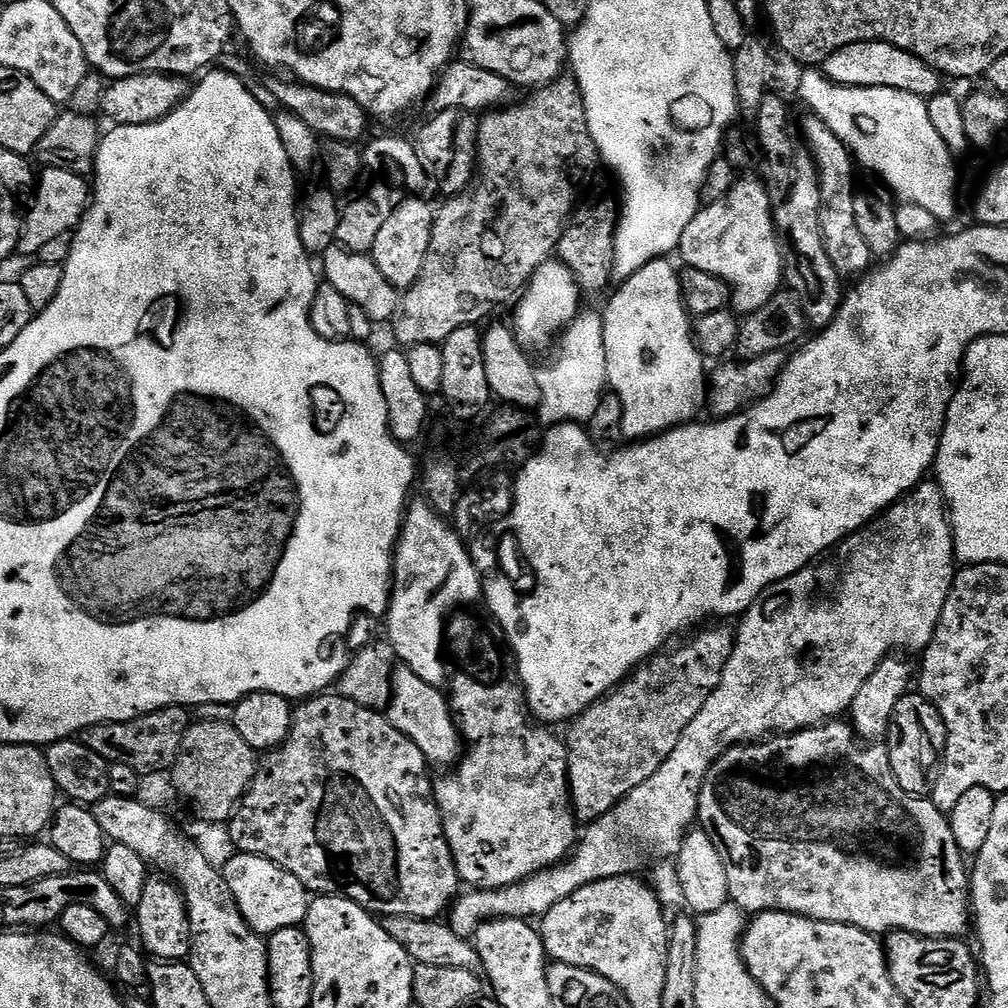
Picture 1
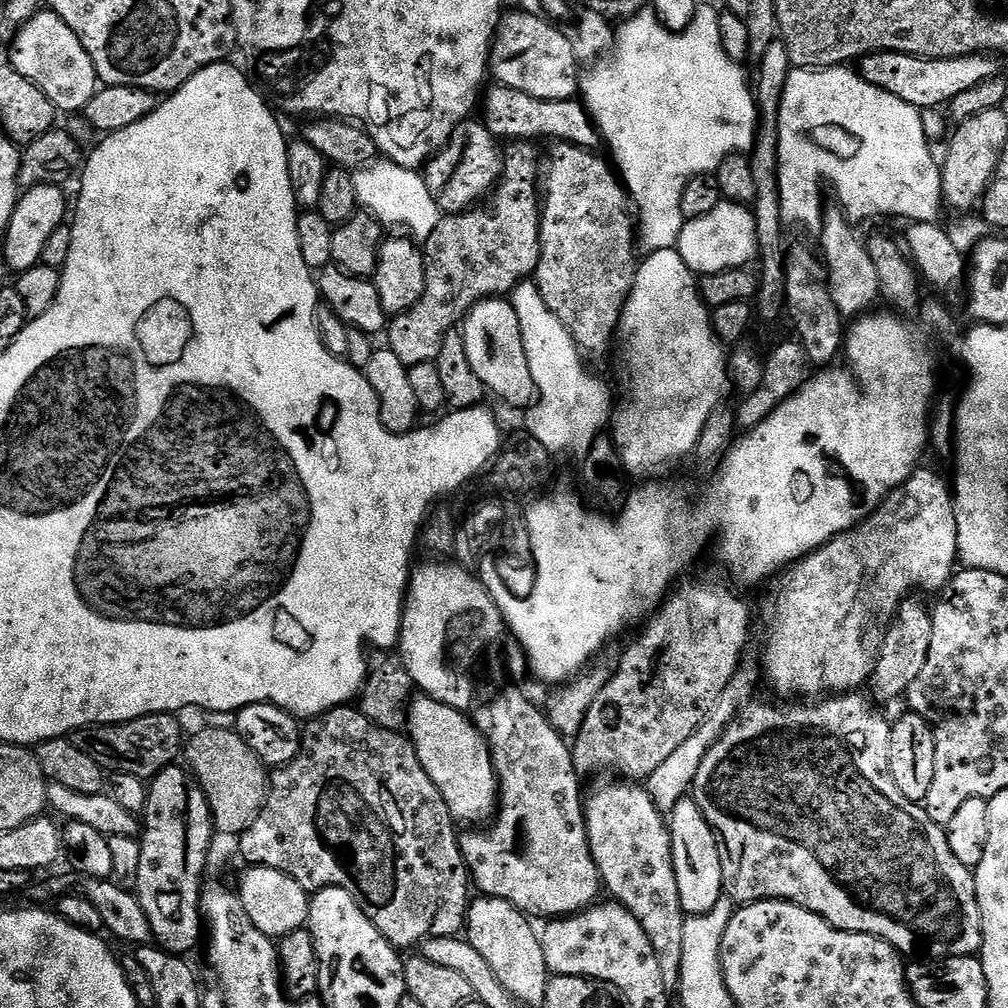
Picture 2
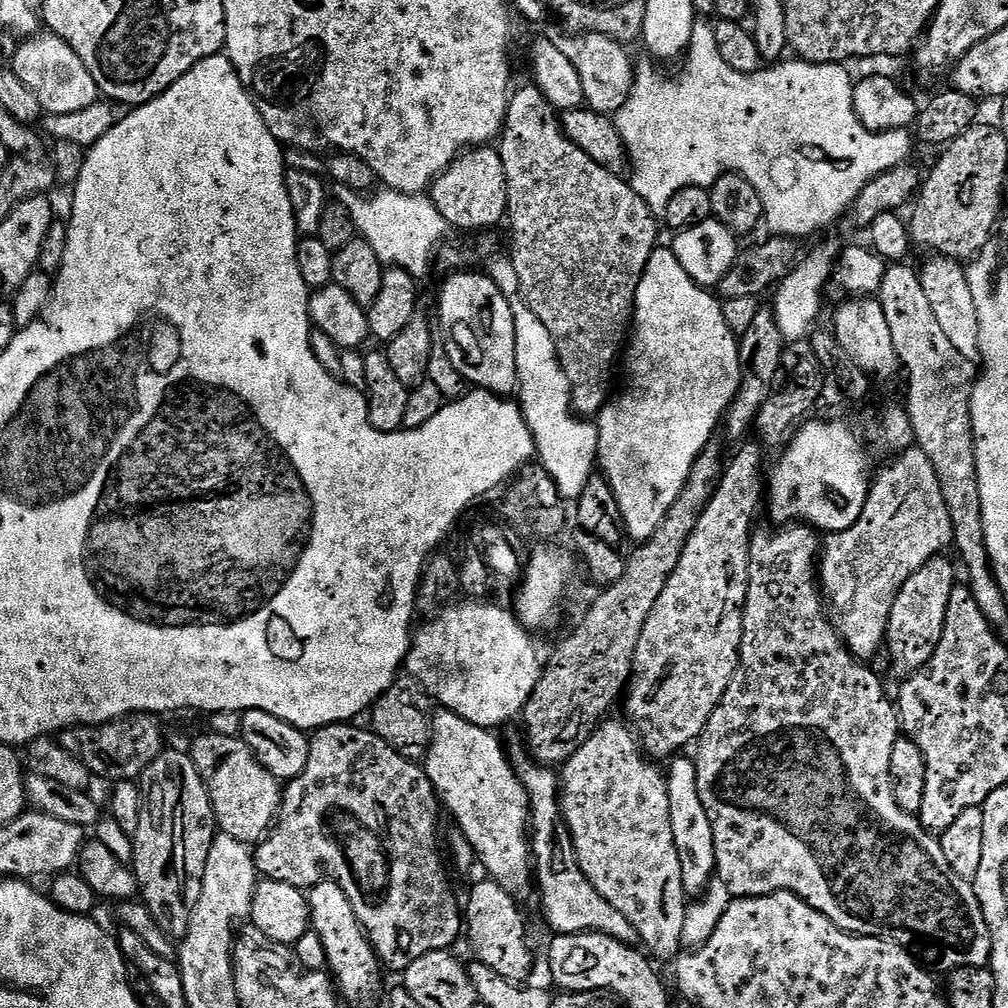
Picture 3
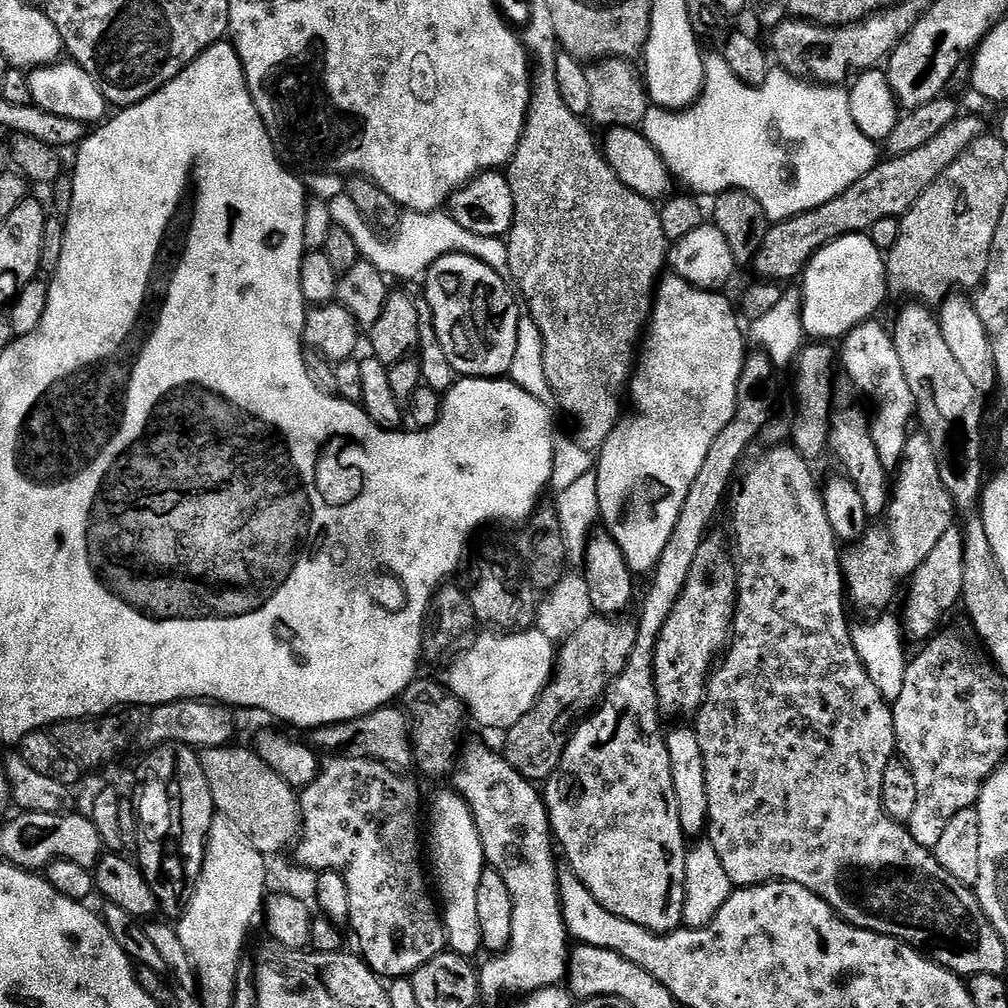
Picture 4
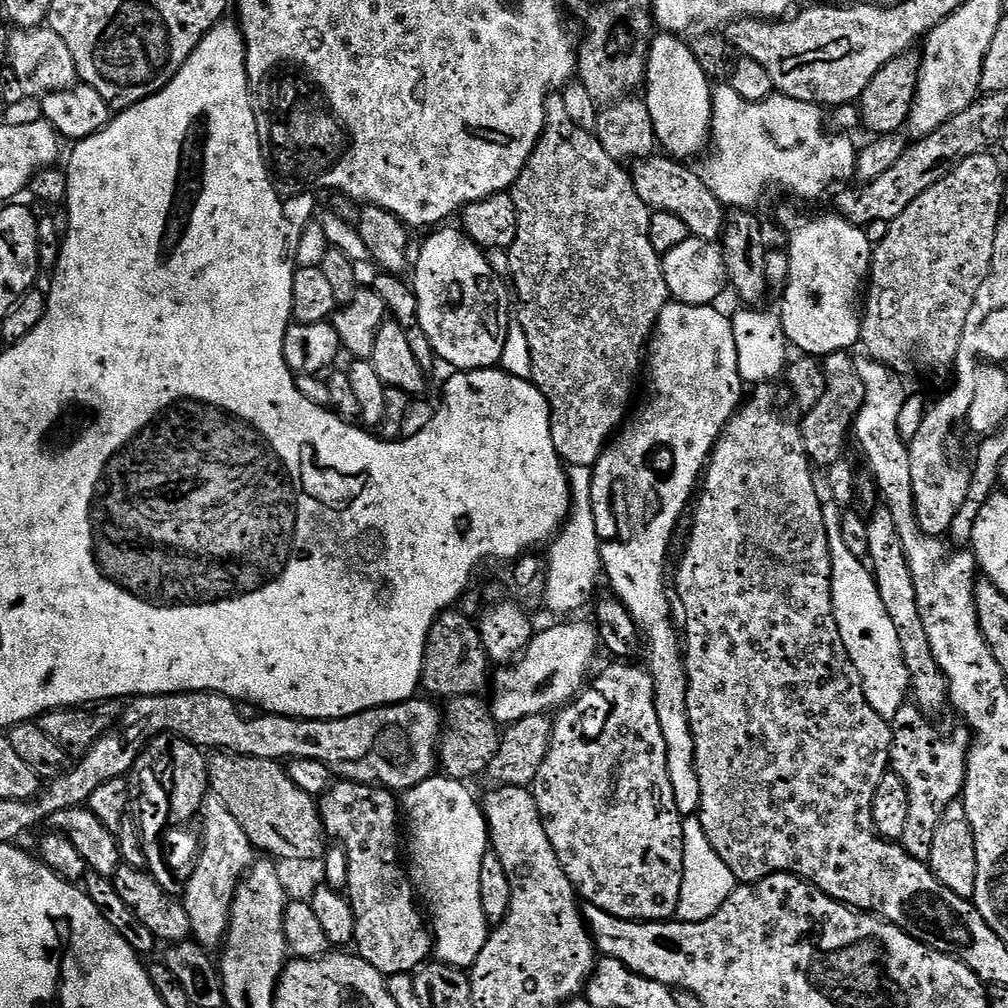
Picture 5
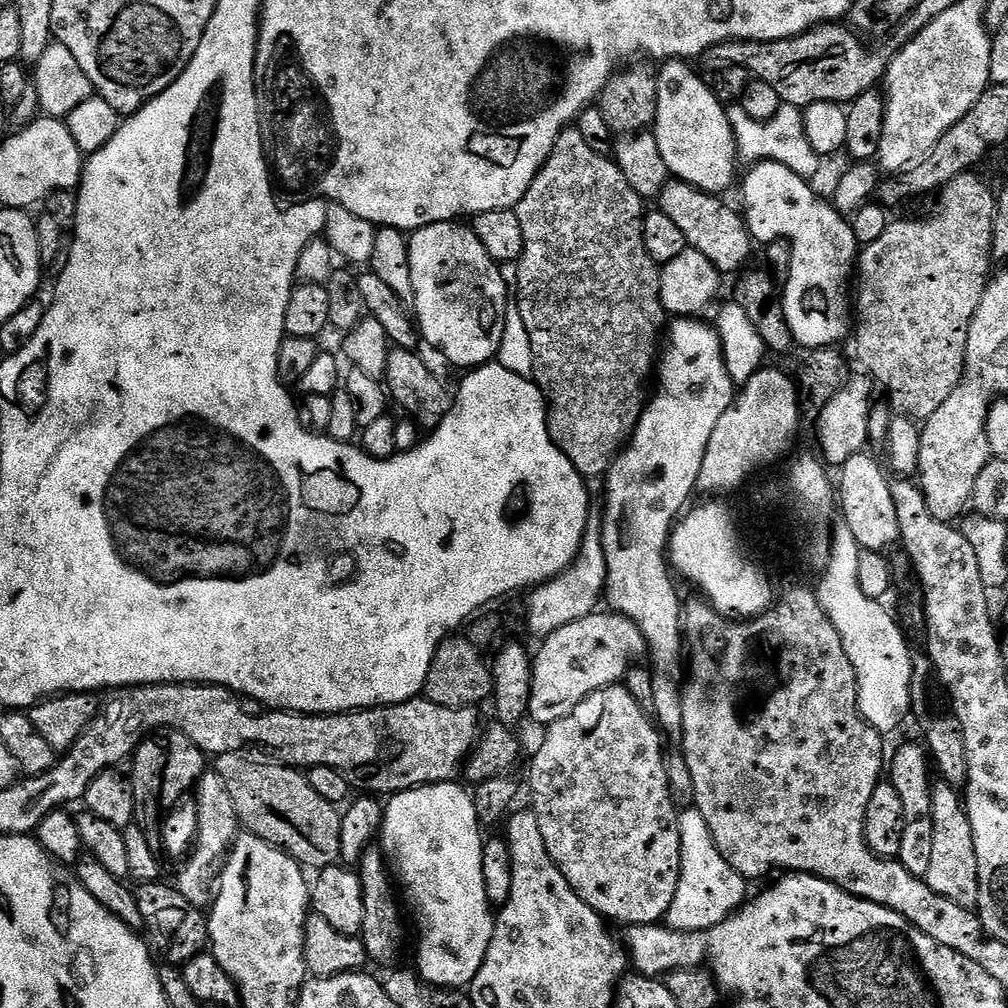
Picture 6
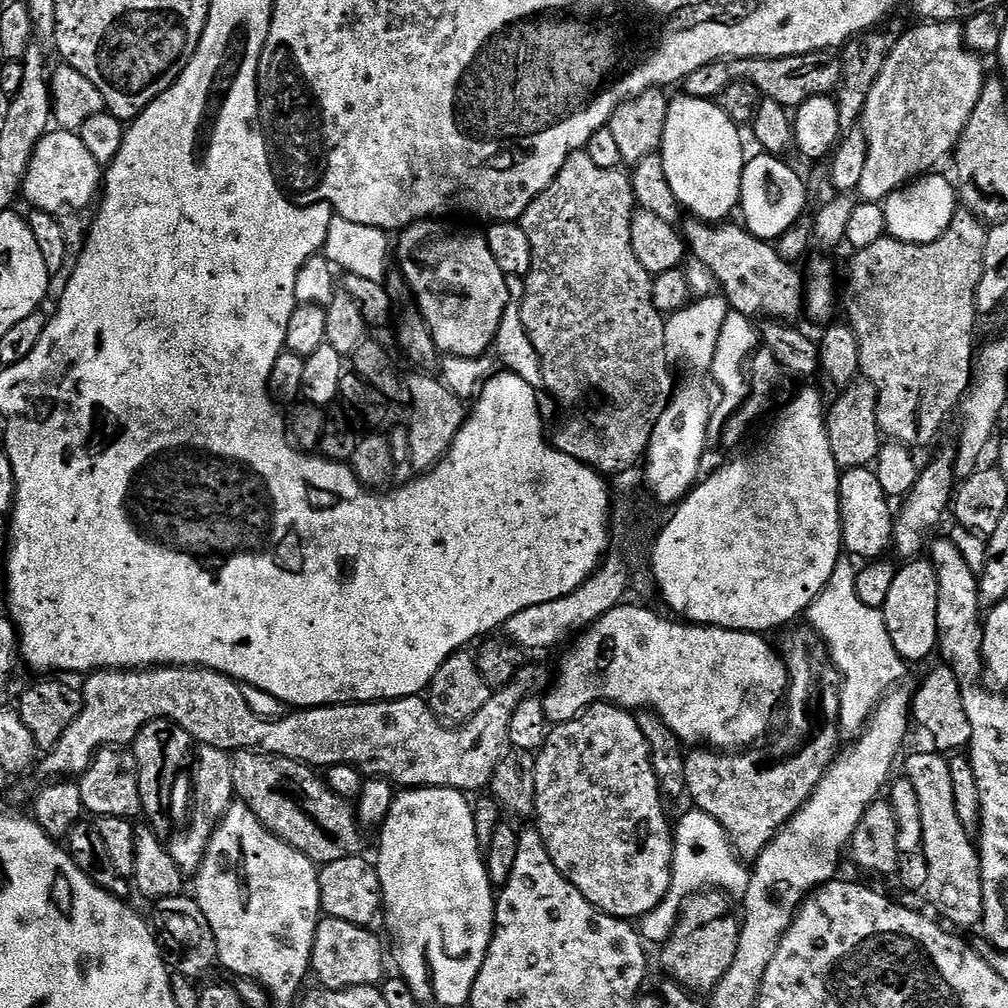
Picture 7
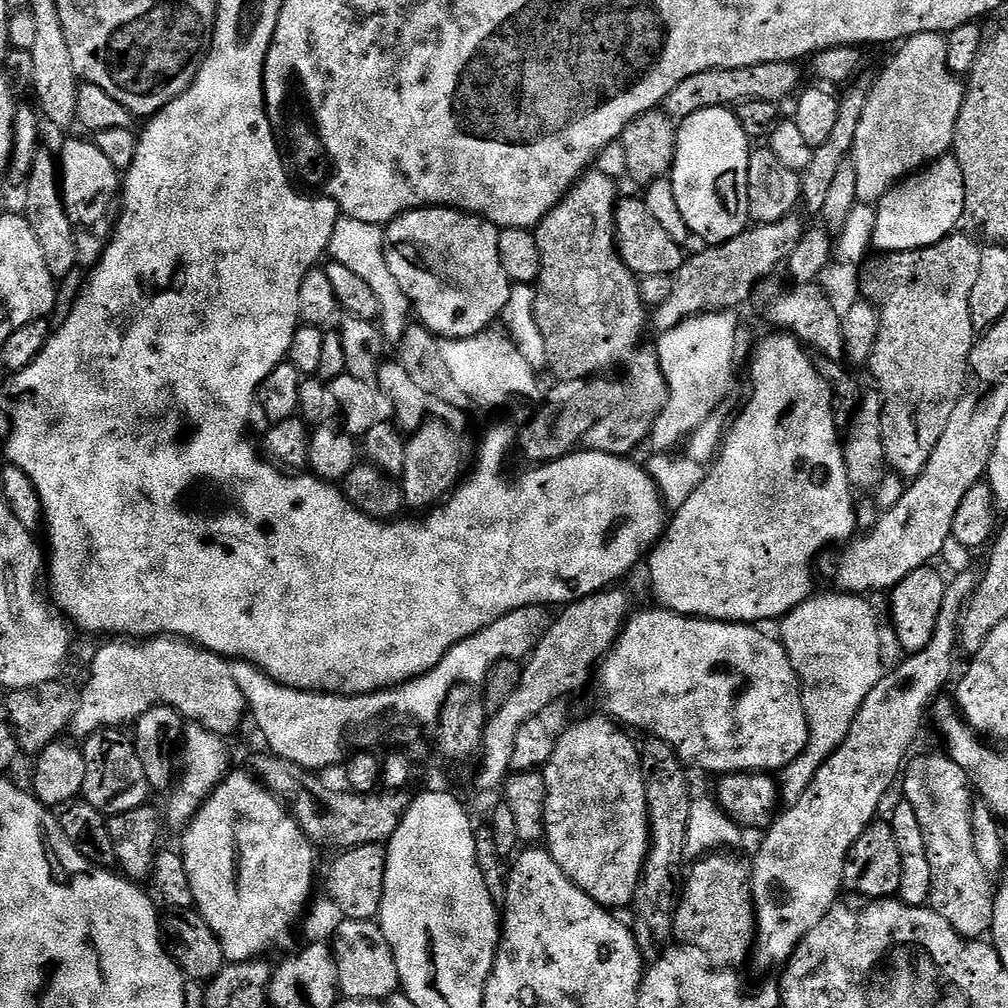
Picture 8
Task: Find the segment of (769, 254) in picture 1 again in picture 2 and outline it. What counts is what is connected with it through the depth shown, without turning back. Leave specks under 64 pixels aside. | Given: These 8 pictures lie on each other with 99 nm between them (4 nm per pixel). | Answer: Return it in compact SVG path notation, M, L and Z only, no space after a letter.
M722 202L710 210L710 214L702 214L702 218L694 218L687 221L680 229L678 251L686 262L686 266L693 274L709 276L722 270L731 268L747 268L757 259L760 247L756 237L756 219L752 216L751 207L742 203Z

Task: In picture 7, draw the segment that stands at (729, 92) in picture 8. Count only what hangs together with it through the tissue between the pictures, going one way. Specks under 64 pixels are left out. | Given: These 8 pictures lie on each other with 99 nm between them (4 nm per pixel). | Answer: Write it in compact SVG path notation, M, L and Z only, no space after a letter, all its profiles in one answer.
M835 51L811 52L797 56L749 56L746 60L715 60L706 66L698 66L682 82L685 93L694 98L715 101L730 82L749 80L758 86L761 97L778 102L789 110L795 110L812 96L835 93L840 87L840 60Z

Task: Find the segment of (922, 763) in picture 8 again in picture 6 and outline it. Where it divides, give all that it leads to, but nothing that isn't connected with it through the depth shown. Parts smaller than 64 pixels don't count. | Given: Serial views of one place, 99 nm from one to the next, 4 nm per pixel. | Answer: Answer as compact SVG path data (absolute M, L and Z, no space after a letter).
M943 782L933 783L932 786L932 845L926 879L934 894L942 894L942 898L950 898L950 902L958 906L975 909L980 903L978 854L974 854L974 834L968 809L961 793Z

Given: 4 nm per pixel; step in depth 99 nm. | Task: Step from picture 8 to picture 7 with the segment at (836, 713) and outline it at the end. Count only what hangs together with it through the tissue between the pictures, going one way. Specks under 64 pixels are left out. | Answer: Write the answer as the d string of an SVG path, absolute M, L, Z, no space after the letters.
M849 557L840 558L830 582L806 613L807 619L811 620L811 627L824 641L841 678L838 723L841 731L849 736L863 729L880 698L903 681L901 679L908 669L907 663L894 648L883 611L859 601L856 588L858 570L853 564Z

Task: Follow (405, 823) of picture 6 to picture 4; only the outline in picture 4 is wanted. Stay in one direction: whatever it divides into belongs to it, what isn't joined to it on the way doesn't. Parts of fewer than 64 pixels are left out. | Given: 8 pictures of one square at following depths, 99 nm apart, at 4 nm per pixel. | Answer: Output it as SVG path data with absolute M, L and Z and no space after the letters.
M455 790L438 793L433 798L432 805L429 808L427 805L426 860L434 877L439 903L442 905L448 948L460 956L475 957L475 952L479 953L482 948L482 926L478 926L478 882L482 882L486 861L474 814Z

